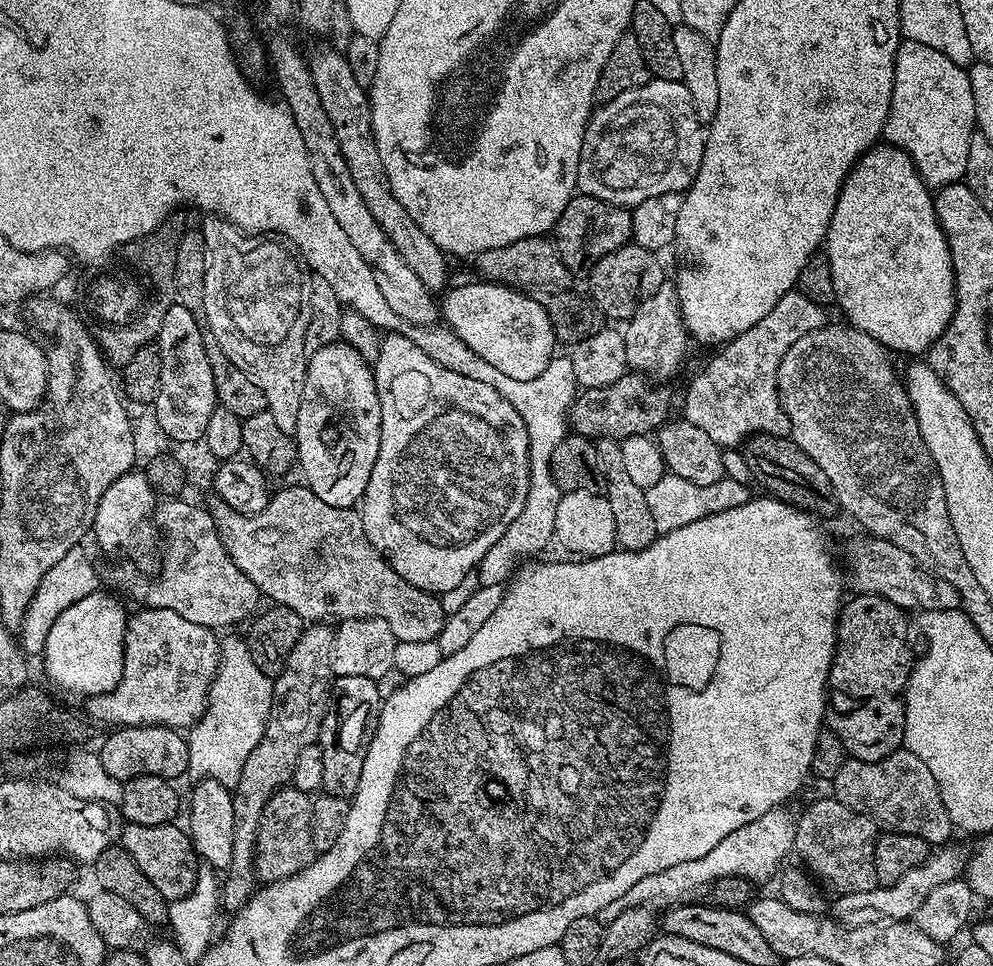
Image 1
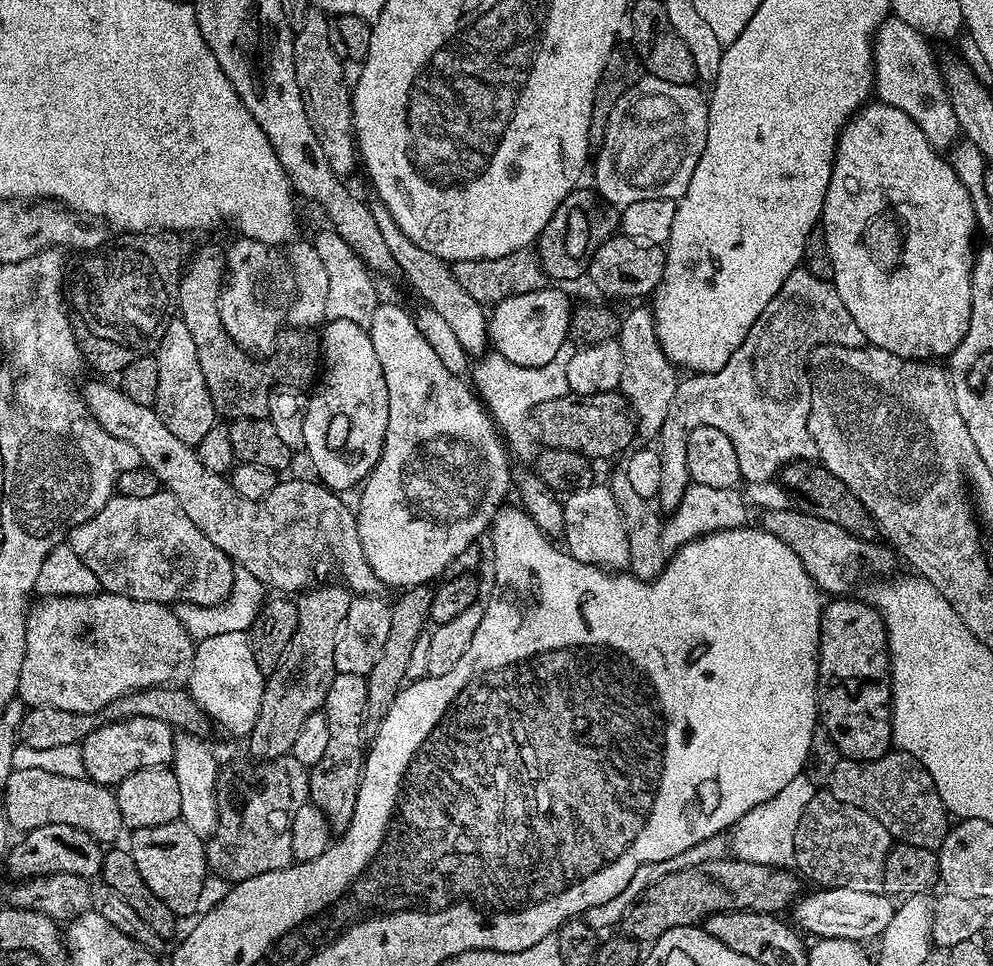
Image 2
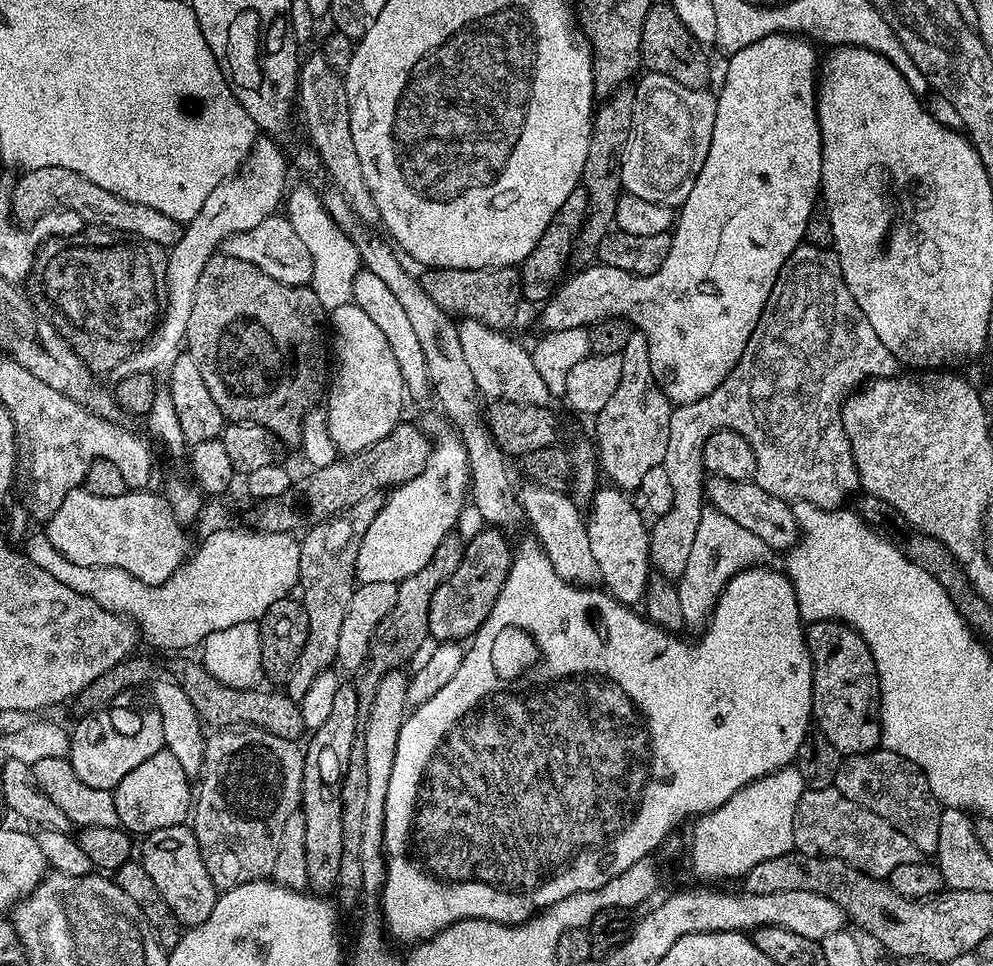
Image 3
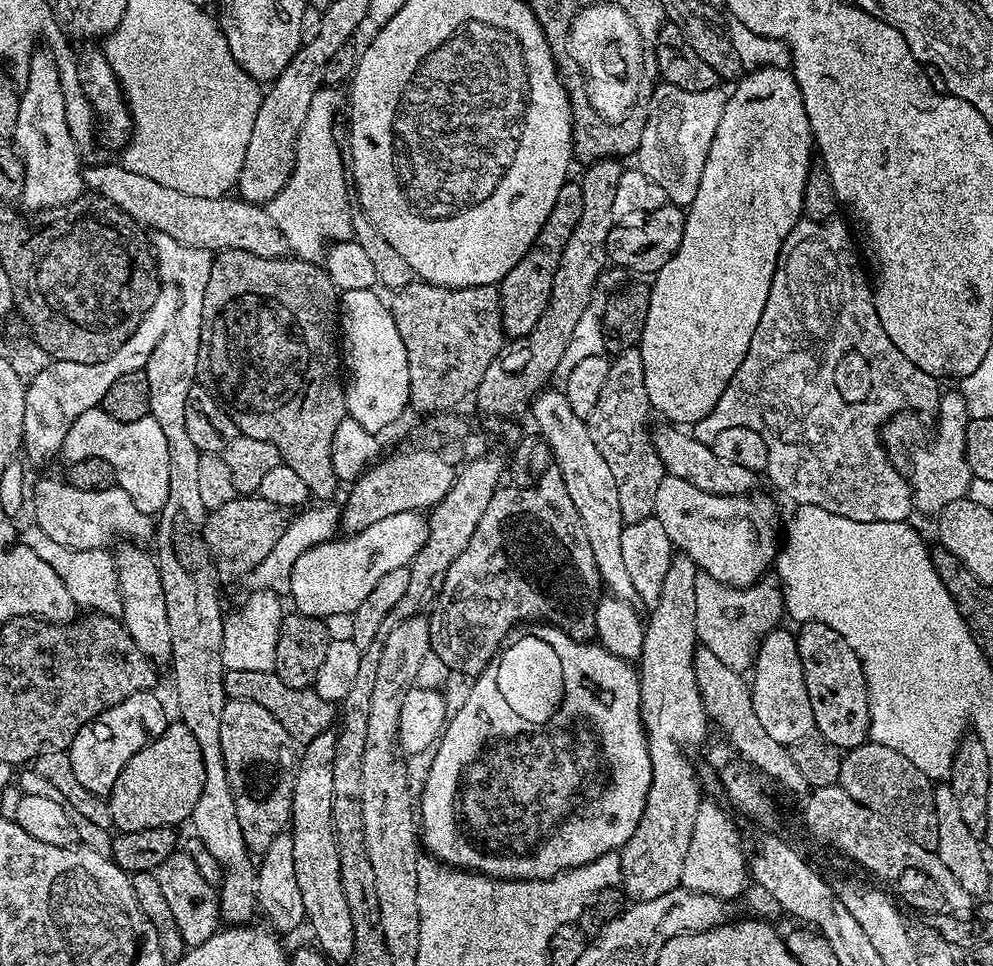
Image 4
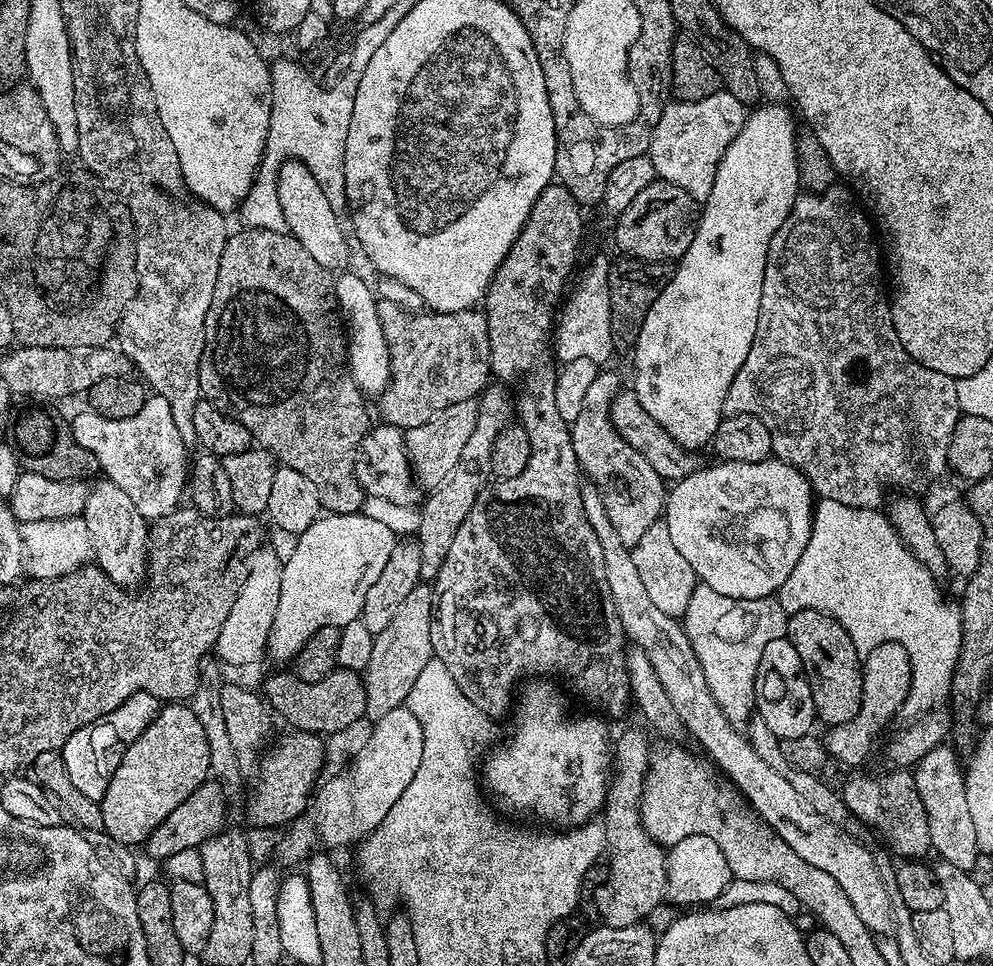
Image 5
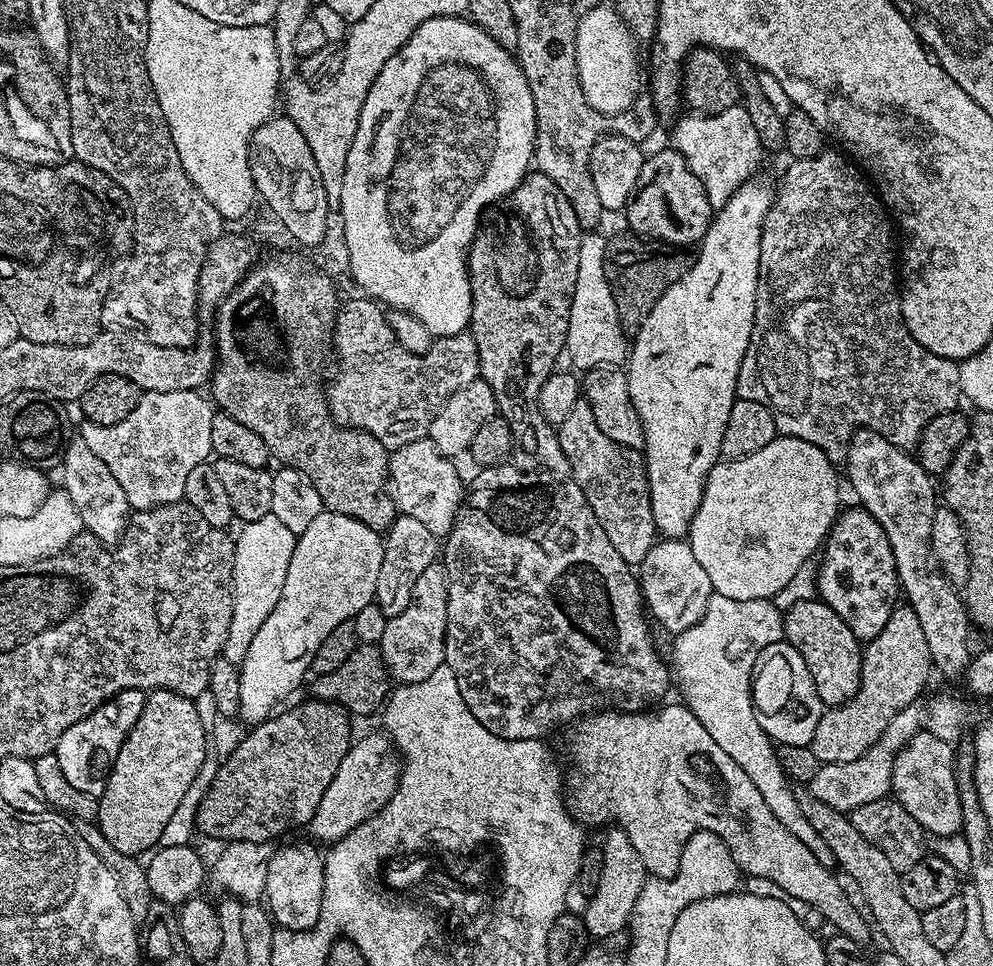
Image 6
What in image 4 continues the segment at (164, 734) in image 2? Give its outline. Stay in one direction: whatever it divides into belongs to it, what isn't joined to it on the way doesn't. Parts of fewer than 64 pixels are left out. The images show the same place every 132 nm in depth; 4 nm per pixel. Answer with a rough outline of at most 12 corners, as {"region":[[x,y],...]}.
{"region":[[152,690],[99,712],[67,753],[107,797],[122,766],[170,717]]}

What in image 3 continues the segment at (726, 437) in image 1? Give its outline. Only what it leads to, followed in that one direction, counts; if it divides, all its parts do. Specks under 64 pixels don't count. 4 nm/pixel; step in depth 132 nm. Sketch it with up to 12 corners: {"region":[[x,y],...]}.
{"region":[[801,243],[734,370],[673,407],[651,567],[686,570],[705,442],[742,434],[754,483],[843,507],[842,426],[896,356],[831,249]]}

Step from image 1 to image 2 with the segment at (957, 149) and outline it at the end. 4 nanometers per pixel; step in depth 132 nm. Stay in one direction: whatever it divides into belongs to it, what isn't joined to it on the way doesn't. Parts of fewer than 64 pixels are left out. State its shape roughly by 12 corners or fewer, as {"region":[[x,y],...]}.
{"region":[[895,14],[872,41],[874,92],[933,148],[961,135],[929,37]]}

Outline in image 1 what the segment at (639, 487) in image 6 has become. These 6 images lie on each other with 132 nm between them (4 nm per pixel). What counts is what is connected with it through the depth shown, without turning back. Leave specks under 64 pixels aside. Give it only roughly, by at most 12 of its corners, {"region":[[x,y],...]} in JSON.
{"region":[[665,282],[623,325],[633,373],[668,382],[690,337]]}

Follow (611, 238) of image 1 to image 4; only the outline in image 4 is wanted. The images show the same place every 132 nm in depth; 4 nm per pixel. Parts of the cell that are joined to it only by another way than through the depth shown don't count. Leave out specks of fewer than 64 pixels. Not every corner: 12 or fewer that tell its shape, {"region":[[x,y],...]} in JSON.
{"region":[[565,182],[536,243],[499,282],[505,337],[538,326],[582,218]]}

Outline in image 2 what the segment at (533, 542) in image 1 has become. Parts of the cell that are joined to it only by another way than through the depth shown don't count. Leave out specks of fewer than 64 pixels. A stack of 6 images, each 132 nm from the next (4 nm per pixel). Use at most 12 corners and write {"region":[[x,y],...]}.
{"region":[[565,342],[546,366],[514,366],[492,350],[471,383],[515,459],[535,461],[530,421],[568,395]]}

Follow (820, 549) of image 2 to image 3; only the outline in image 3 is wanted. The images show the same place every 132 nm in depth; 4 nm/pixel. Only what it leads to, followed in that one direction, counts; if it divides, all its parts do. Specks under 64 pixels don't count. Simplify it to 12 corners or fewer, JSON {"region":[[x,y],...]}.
{"region":[[709,475],[706,500],[787,553],[802,535],[792,504],[752,480]]}

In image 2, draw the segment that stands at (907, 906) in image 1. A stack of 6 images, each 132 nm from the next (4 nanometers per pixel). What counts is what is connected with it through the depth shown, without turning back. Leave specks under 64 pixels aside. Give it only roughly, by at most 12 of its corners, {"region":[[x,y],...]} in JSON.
{"region":[[820,888],[791,909],[812,938],[875,941],[897,909],[884,892]]}

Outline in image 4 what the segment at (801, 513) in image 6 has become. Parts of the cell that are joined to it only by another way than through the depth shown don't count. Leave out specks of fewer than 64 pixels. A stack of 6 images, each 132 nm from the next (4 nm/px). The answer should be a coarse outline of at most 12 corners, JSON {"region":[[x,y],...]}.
{"region":[[665,475],[654,515],[703,575],[747,588],[773,567],[768,496]]}

